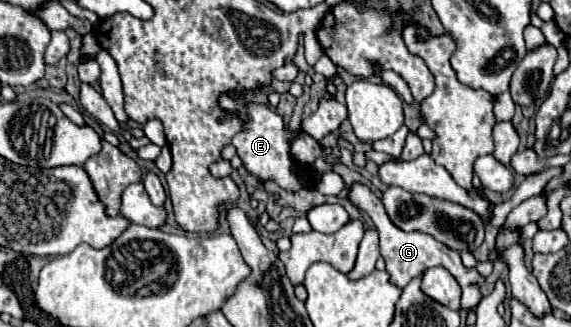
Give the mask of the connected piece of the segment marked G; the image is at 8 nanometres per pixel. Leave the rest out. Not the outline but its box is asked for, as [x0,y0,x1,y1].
[349,184,483,310]

